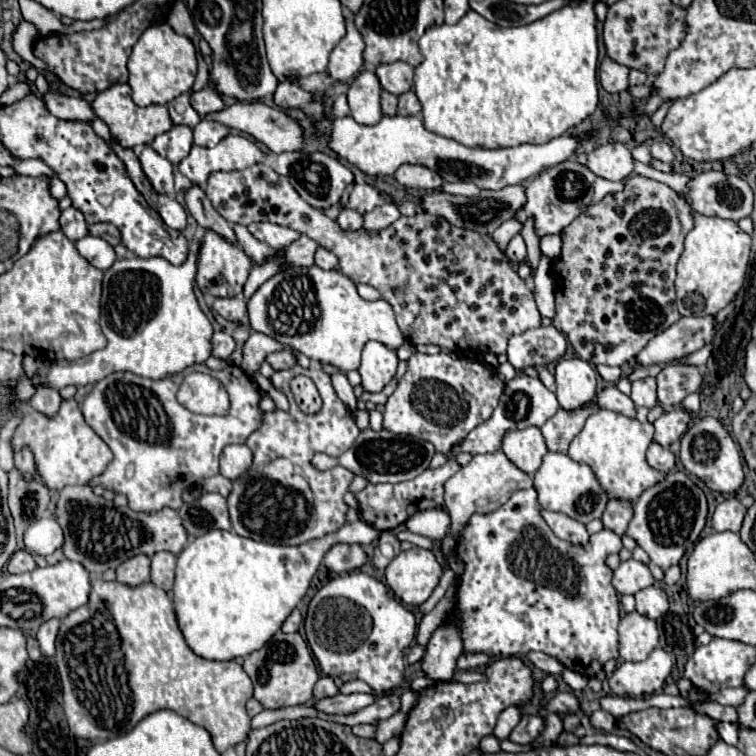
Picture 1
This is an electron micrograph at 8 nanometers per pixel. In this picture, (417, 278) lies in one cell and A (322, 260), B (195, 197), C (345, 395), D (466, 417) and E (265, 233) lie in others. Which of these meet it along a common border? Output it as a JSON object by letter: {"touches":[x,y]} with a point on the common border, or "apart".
{"A":{"touches":[331,253]},"B":{"touches":[215,208]},"C":"apart","D":{"touches":[450,352]},"E":{"touches":[278,224]}}

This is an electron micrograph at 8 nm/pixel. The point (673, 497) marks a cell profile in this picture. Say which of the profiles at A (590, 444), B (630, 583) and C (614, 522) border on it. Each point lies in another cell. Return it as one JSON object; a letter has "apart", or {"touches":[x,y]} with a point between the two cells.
{"A":{"touches":[649,487]},"B":{"touches":[651,573]},"C":{"touches":[630,519]}}

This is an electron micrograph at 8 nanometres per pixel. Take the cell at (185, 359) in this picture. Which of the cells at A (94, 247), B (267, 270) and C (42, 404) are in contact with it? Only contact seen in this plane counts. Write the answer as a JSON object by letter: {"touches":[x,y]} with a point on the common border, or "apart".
{"A":{"touches":[110,265]},"B":"apart","C":{"touches":[50,384]}}

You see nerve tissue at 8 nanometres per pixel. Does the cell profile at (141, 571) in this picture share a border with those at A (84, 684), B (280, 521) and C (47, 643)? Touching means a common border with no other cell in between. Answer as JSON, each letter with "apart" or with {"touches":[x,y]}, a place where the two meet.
{"A":{"touches":[131,585]},"B":"apart","C":"apart"}

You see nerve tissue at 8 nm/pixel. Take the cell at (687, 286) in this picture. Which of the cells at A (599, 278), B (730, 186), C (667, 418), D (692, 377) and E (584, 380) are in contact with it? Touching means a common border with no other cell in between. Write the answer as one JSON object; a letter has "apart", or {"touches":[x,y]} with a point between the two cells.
{"A":{"touches":[677,262]},"B":{"touches":[715,216]},"C":"apart","D":"apart","E":"apart"}

